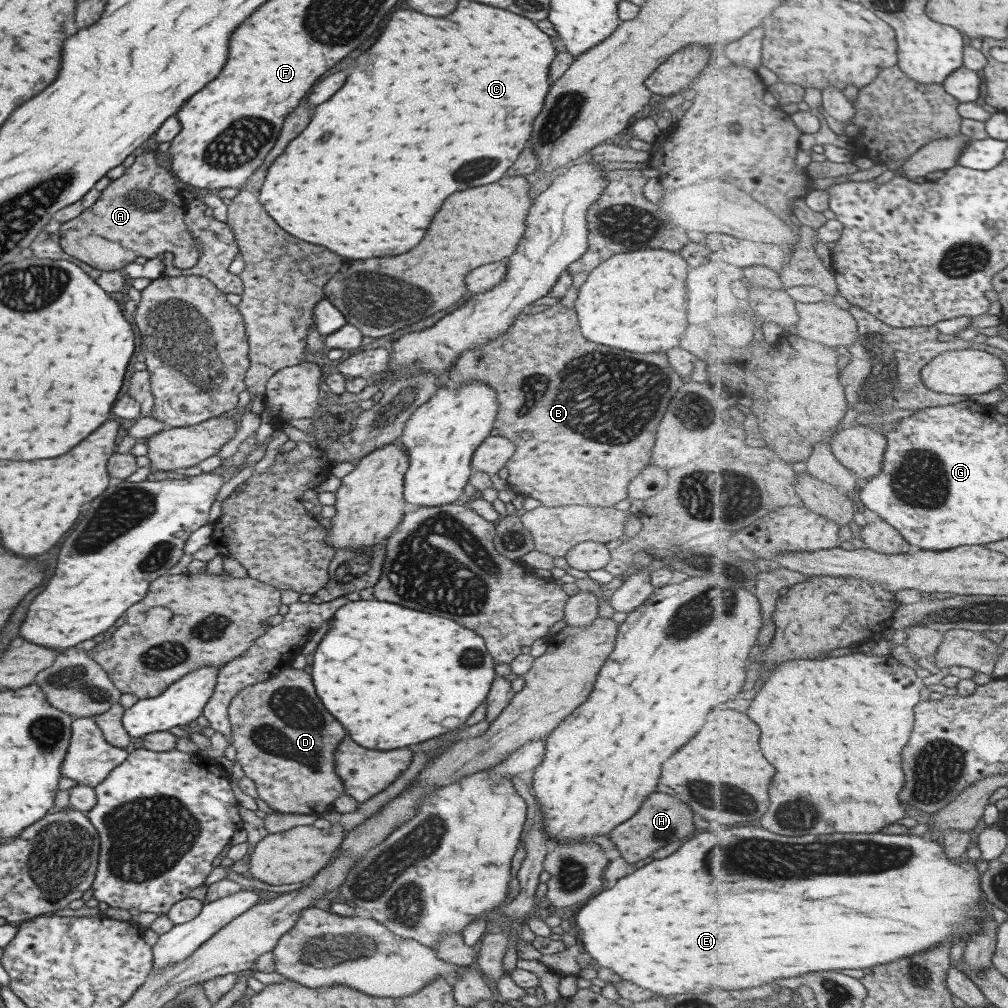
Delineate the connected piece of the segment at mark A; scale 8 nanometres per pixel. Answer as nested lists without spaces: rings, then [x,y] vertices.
[[[152,150],[138,152],[134,162],[125,169],[123,174],[111,180],[93,204],[81,211],[76,218],[61,224],[58,230],[58,241],[61,250],[74,260],[88,264],[102,271],[119,271],[121,267],[133,262],[137,257],[153,259],[162,253],[172,255],[172,264],[177,269],[192,268],[202,250],[195,245],[195,239],[187,231],[185,225],[186,203],[182,199],[181,184],[173,179],[173,171],[156,164]]]

